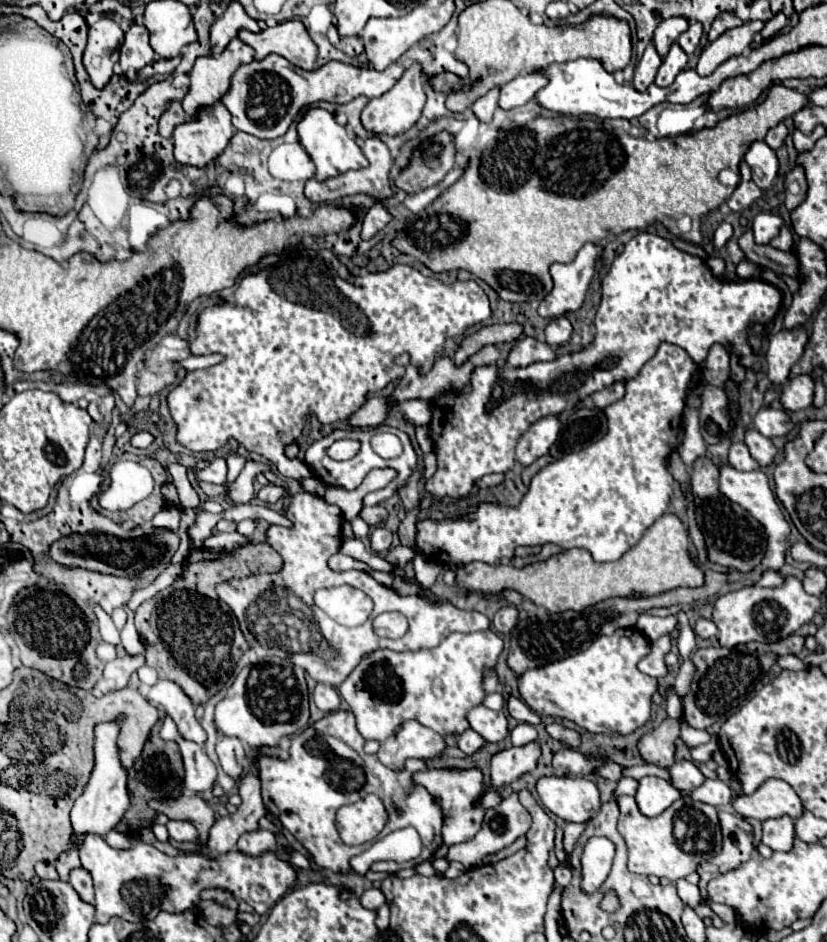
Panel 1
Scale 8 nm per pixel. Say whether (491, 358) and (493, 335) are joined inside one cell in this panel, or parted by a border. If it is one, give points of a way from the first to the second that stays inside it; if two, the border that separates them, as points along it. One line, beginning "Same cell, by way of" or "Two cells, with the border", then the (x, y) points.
Two cells, with the border (469, 360), (473, 355), (475, 355), (475, 353), (478, 353), (481, 349), (483, 349), (483, 347), (486, 347), (487, 345), (494, 345), (497, 347)

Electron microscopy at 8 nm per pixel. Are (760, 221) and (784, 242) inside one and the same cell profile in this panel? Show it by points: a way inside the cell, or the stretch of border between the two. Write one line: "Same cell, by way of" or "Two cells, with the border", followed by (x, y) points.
Two cells, with the border (770, 244), (770, 242), (775, 237), (779, 236), (781, 227), (786, 224)

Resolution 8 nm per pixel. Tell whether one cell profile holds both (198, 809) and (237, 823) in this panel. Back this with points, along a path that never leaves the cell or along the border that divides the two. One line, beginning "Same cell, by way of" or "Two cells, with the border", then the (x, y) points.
Two cells, with the border (216, 854), (214, 854), (214, 852), (212, 852), (209, 849), (208, 840), (211, 827), (213, 826), (213, 823), (215, 823), (218, 815)

